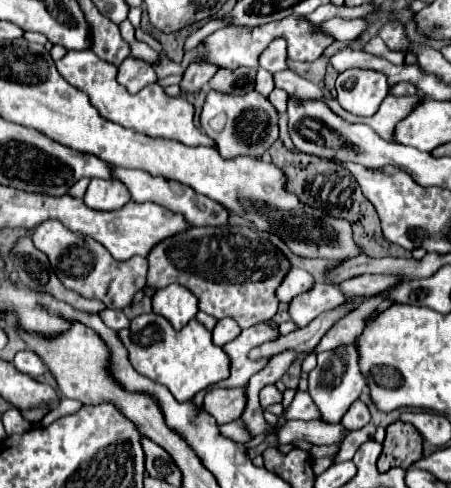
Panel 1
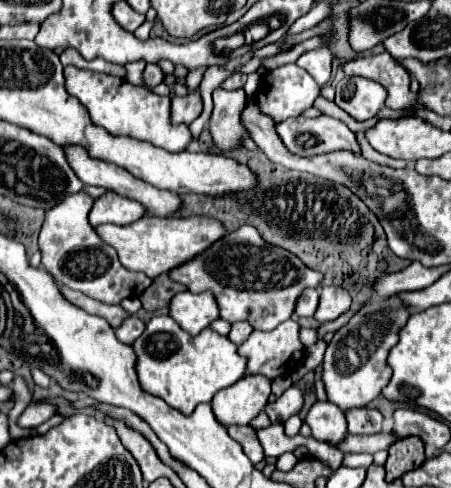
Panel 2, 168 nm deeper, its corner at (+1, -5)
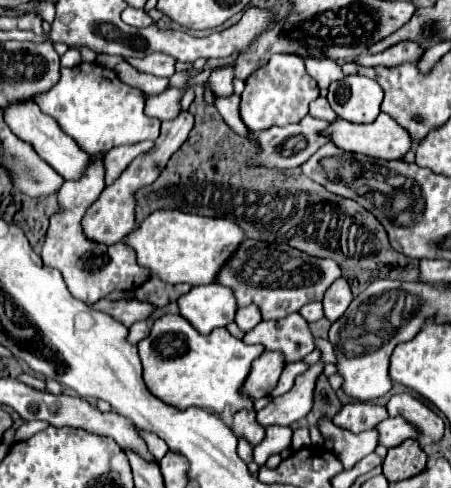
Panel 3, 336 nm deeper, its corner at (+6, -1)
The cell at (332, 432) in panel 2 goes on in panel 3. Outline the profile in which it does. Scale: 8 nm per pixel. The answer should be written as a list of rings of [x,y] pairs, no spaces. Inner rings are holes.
[[[330,420],[320,422],[320,432],[324,438],[334,440],[334,454],[344,464],[344,470],[352,468],[358,460],[362,460],[364,456],[374,452],[378,446],[378,438],[380,438],[376,428],[366,430],[360,436],[356,436],[356,434],[350,434],[348,430],[336,428]]]

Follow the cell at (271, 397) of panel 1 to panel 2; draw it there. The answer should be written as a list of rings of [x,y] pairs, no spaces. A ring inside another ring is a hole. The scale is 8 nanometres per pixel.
[[[291,386],[279,398],[275,398],[273,402],[267,402],[265,412],[273,424],[275,422],[283,424],[291,414],[297,414],[301,410],[301,406],[303,406],[303,394],[301,394],[301,390]]]

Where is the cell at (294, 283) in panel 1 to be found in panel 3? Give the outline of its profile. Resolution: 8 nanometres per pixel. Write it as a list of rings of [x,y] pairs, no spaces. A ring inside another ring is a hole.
[[[310,302],[310,304],[306,304],[306,306],[300,310],[300,314],[302,314],[308,322],[316,322],[316,320],[320,320],[320,318],[324,316],[322,304],[320,304],[320,302]]]

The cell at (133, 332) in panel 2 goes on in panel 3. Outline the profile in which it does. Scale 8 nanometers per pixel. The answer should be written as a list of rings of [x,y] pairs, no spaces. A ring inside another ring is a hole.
[[[136,322],[130,326],[130,334],[128,334],[128,342],[138,344],[140,340],[144,340],[150,334],[148,330],[148,322]]]

